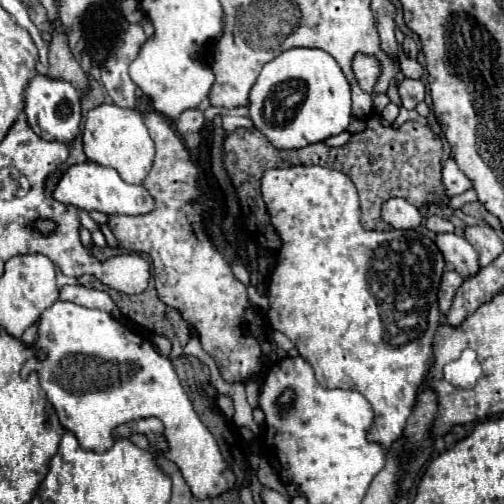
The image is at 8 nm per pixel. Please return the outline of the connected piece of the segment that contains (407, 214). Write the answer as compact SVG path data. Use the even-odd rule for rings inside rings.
M389 198L385 204L383 204L383 210L381 210L381 216L387 224L391 224L393 228L417 228L421 224L421 214L419 210L403 200L403 198Z

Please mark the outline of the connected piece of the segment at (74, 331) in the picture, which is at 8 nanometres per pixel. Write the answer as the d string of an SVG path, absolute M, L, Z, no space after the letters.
M57 300L49 310L45 310L37 320L37 340L33 342L35 352L45 352L47 356L41 360L37 354L31 356L25 366L21 368L21 376L27 378L31 372L39 374L41 388L47 394L47 400L53 404L59 422L65 430L73 432L85 450L93 452L105 452L113 446L115 428L137 422L141 418L159 418L165 426L163 436L167 442L167 450L163 452L165 458L175 462L187 480L191 492L197 498L207 496L219 496L221 492L229 490L235 484L235 474L227 468L215 438L211 432L203 426L199 416L193 410L191 400L187 398L169 358L161 356L153 344L137 334L133 334L129 328L125 328L121 322L111 318L107 312L85 308L75 302Z

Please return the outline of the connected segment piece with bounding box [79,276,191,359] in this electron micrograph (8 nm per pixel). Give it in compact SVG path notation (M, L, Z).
M83 276L83 278L79 278L79 282L81 282L83 286L95 288L95 290L105 290L105 292L113 298L113 302L121 308L121 312L123 312L125 316L129 316L133 322L145 326L147 330L151 330L151 332L155 332L155 334L159 334L159 336L169 338L172 344L172 350L169 355L170 359L176 359L182 356L183 348L185 348L185 344L187 344L189 338L191 338L189 324L183 320L183 316L181 316L175 308L163 304L163 302L157 298L155 288L149 288L149 292L141 292L141 294L135 294L135 296L129 296L129 294L123 294L123 292L111 292L109 286L103 286L103 284L101 284L97 278L93 278L93 276Z

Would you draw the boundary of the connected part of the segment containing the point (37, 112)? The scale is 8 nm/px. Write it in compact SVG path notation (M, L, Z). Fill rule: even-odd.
M37 74L25 92L27 104L25 104L25 114L31 130L47 140L47 142L63 142L71 144L79 136L79 126L81 126L81 106L79 106L79 92L63 80L51 80L45 74Z

